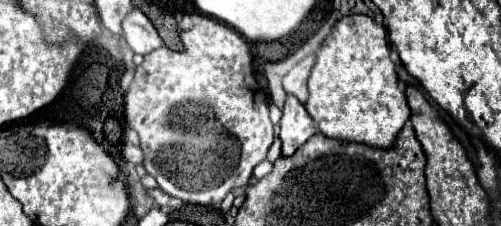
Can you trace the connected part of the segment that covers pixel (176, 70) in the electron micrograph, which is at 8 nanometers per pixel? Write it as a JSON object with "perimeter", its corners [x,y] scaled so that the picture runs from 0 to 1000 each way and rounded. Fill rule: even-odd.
{"perimeter":[[[401,71],[397,97],[393,97],[381,133],[373,133],[373,142],[361,150],[361,177],[365,177],[365,195],[369,195],[369,221],[365,221],[365,230],[337,221],[333,204],[297,230],[297,239],[289,248],[285,283],[273,292],[271,310],[265,314],[267,345],[261,354],[259,381],[253,381],[253,398],[250,403],[242,398],[250,513],[242,686],[246,695],[246,646],[250,646],[250,637],[253,637],[253,646],[257,646],[257,637],[277,646],[281,664],[285,655],[285,673],[289,673],[289,717],[281,717],[281,726],[285,726],[285,735],[289,726],[293,761],[317,805],[317,823],[321,823],[333,858],[341,858],[341,867],[349,867],[349,876],[361,876],[361,885],[373,894],[373,903],[397,903],[397,912],[437,920],[441,894],[445,894],[445,876],[449,876],[461,841],[481,832],[481,823],[493,823],[493,805],[497,805],[497,788],[501,788],[501,770],[505,770],[505,743],[509,743],[517,717],[525,717],[525,708],[533,699],[533,664],[537,664],[537,646],[545,637],[545,611],[549,611],[549,602],[545,602],[545,549],[541,549],[541,531],[537,531],[537,478],[533,478],[533,442],[529,442],[525,407],[505,407],[505,398],[497,389],[497,372],[493,372],[493,363],[505,363],[501,230],[497,230],[493,186],[485,177],[485,159],[481,159],[473,133],[453,124],[449,106],[441,106],[441,97],[425,88],[425,80]]]}

